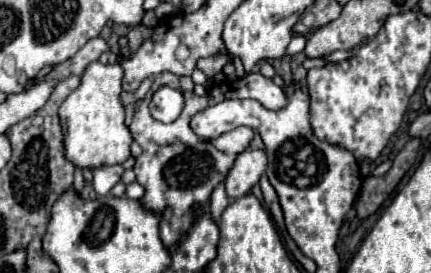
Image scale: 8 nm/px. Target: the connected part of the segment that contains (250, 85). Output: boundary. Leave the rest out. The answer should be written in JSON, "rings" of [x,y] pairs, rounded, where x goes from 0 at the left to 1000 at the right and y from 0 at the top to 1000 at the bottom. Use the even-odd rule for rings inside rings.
{"rings":[[[580,264],[557,293],[534,293],[529,359],[589,359],[622,403],[650,403],[664,381],[654,322],[599,264]]]}

